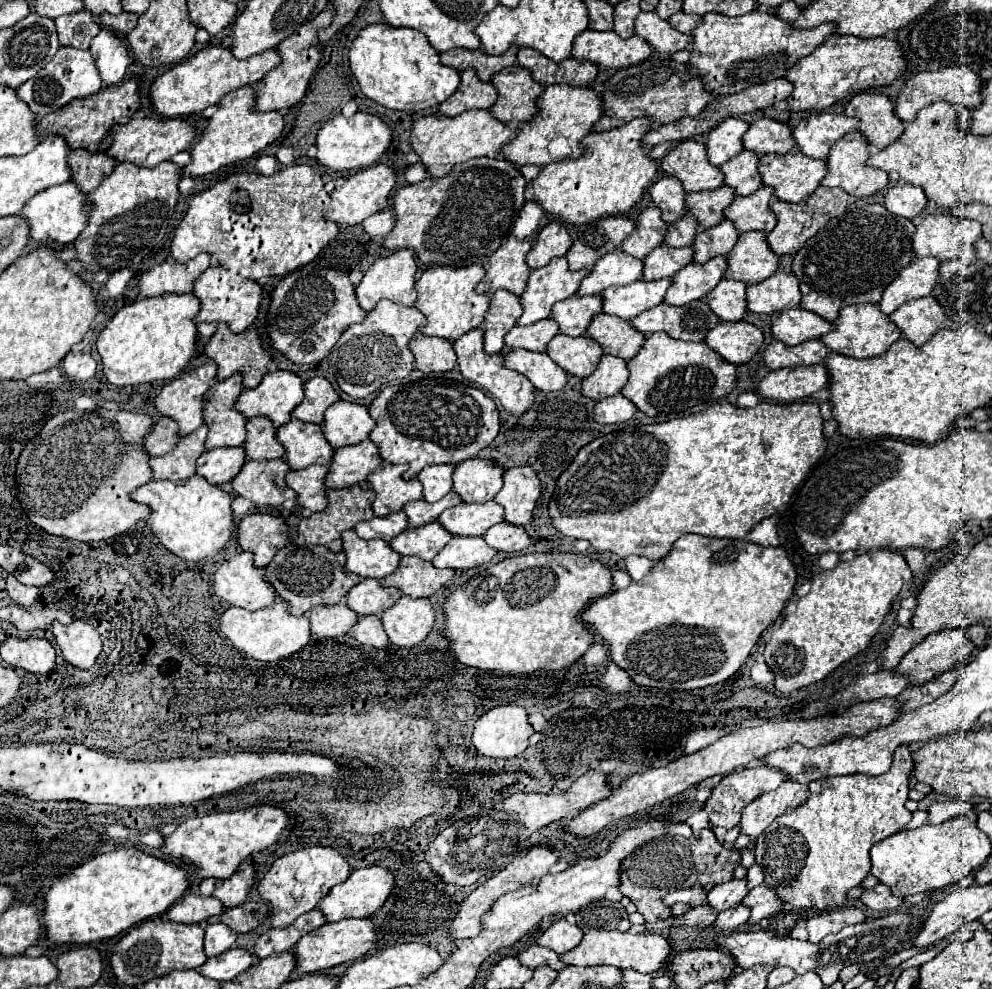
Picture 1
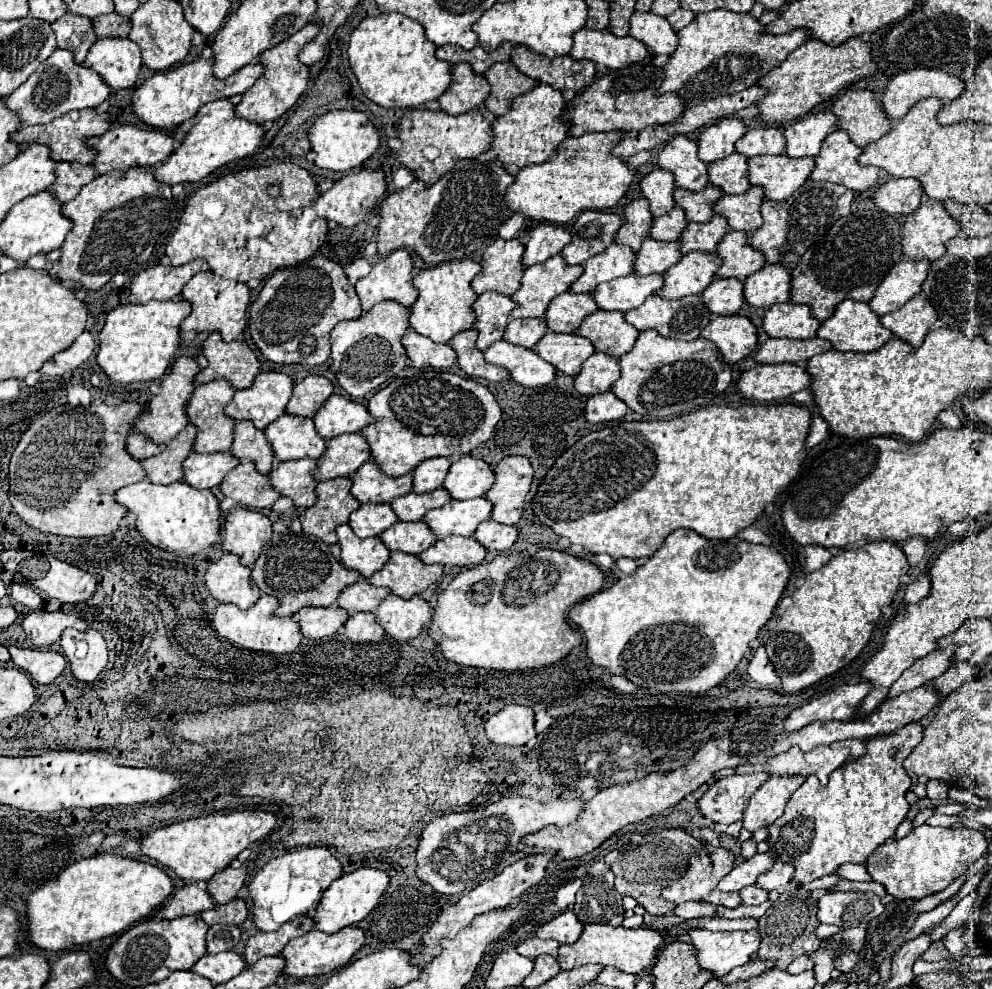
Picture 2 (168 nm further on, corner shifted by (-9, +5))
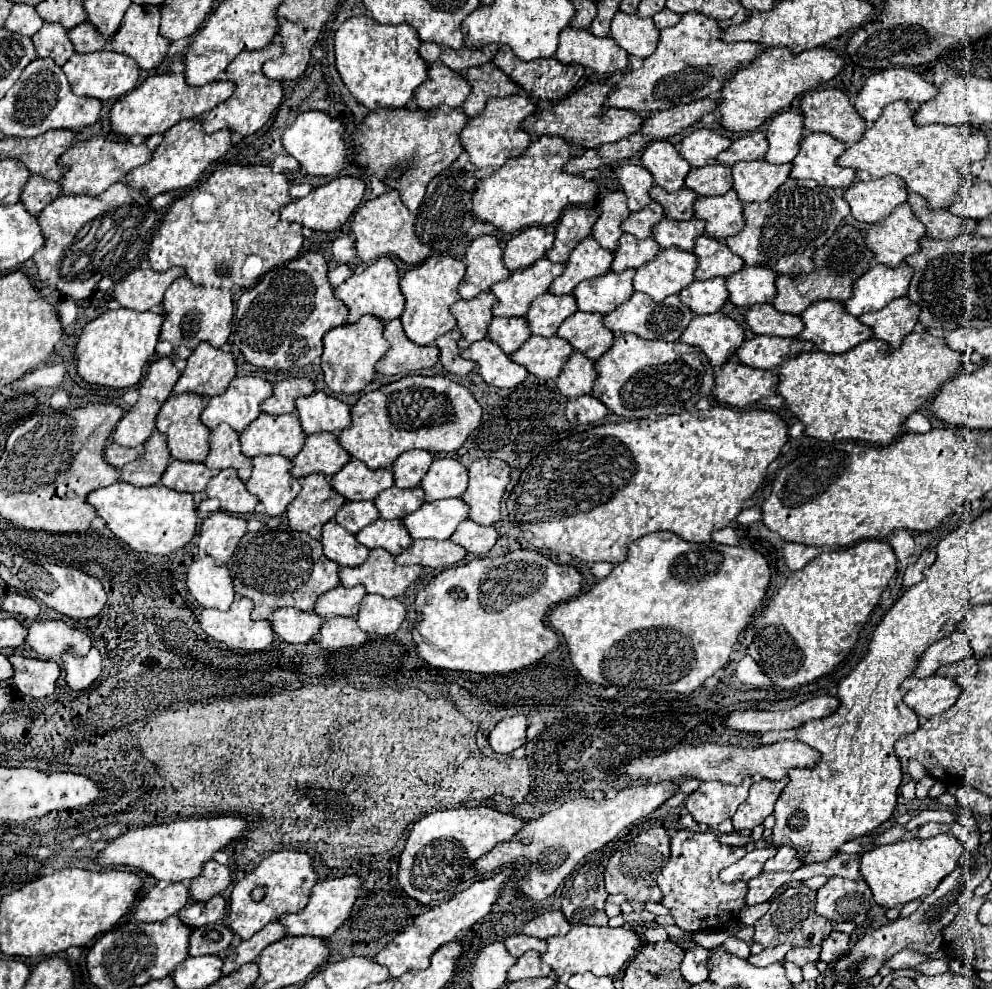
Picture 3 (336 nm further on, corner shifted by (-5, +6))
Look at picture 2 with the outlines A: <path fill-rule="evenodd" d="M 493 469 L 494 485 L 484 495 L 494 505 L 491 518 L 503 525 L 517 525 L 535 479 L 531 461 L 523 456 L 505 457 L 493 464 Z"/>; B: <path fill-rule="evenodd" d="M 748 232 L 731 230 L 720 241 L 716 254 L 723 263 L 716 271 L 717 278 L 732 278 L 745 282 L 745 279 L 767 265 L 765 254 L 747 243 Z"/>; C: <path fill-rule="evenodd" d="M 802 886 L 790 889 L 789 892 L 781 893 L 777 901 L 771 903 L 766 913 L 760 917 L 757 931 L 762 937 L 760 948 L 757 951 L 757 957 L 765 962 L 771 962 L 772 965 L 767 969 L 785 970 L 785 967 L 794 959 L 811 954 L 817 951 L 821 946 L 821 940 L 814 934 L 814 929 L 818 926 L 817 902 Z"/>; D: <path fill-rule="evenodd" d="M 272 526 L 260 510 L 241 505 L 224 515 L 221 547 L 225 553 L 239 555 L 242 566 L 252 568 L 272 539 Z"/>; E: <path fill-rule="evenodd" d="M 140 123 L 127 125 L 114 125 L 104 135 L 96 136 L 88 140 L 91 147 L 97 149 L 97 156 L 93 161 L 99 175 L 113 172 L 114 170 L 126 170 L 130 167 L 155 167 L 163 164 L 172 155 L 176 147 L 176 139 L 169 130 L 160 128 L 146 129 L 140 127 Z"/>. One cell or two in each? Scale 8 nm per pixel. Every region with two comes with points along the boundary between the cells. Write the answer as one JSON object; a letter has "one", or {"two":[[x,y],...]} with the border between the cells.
{"A":"one","B":"one","C":"one","D":"one","E":"one"}

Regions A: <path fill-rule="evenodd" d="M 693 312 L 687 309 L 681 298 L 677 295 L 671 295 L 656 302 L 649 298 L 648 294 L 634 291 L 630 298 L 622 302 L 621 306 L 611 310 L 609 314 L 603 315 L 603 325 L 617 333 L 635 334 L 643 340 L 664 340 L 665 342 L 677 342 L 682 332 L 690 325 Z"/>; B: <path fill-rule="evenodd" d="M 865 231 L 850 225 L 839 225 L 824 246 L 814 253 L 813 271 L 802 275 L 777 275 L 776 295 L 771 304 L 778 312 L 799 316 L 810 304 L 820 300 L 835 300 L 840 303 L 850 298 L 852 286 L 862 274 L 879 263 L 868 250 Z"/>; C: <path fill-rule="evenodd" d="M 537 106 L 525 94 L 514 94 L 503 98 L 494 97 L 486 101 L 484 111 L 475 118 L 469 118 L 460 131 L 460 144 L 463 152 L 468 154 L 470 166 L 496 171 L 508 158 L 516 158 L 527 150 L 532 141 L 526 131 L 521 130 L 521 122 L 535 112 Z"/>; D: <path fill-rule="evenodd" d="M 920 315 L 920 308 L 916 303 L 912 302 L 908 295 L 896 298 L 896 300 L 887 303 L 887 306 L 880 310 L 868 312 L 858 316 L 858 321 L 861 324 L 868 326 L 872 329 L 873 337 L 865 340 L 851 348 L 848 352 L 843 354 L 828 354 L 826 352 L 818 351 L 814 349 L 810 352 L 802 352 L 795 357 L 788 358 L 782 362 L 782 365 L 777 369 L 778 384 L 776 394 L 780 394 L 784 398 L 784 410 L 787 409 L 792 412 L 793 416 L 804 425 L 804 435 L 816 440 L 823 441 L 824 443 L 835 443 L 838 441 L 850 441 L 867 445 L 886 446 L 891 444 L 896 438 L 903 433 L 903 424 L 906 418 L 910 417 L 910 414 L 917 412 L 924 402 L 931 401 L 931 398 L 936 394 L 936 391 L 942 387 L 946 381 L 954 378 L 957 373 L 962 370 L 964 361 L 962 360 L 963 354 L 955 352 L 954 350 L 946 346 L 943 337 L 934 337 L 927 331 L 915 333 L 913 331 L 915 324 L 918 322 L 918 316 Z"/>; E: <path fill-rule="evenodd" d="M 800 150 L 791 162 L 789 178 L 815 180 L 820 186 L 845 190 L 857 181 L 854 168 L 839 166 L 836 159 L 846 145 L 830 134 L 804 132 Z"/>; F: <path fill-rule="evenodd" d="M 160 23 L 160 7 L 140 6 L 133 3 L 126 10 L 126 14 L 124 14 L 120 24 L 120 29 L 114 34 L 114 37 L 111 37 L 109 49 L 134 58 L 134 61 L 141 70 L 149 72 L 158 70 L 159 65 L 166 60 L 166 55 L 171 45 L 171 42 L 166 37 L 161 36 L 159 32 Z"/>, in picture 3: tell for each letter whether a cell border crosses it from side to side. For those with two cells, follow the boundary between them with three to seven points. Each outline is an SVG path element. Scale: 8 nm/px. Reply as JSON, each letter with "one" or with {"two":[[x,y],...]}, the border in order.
{"A":"one","B":"one","C":"one","D":{"two":[[913,331],[896,348],[892,348],[884,341],[873,337]]},"E":"one","F":"one"}

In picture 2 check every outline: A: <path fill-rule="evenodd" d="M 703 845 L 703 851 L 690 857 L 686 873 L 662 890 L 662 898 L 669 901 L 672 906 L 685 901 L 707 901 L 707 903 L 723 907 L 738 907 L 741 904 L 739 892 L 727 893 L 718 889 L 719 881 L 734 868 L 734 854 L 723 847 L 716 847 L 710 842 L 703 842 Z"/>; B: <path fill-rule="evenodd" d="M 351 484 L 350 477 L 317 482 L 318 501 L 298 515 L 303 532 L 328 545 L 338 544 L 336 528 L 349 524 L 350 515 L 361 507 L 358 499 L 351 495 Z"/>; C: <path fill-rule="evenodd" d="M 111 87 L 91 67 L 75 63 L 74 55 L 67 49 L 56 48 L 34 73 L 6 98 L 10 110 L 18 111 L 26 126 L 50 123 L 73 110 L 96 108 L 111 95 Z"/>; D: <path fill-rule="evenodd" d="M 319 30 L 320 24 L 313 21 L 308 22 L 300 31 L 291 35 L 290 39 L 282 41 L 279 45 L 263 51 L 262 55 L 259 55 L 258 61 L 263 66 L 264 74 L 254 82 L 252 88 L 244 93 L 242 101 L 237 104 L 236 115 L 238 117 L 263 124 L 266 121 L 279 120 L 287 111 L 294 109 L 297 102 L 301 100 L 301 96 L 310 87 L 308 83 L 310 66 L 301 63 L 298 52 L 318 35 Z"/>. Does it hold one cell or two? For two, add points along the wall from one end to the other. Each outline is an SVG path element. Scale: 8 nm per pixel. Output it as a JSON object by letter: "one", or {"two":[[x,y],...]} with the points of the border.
{"A":"one","B":"one","C":"one","D":"one"}

